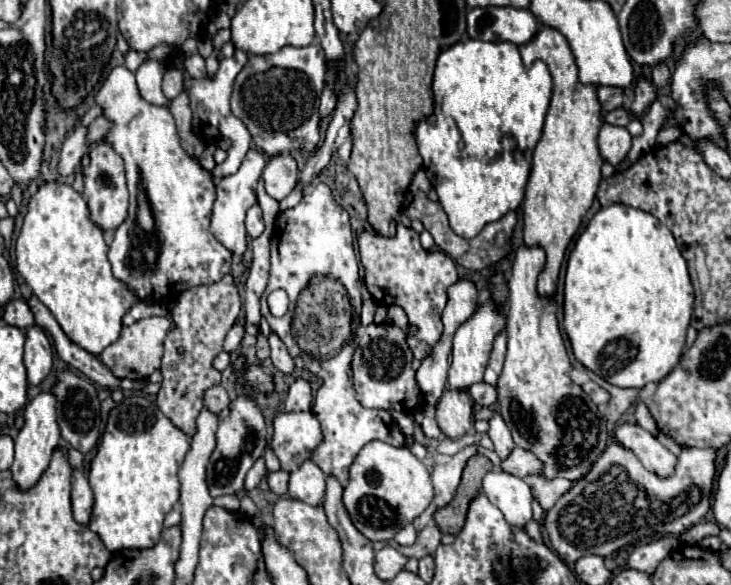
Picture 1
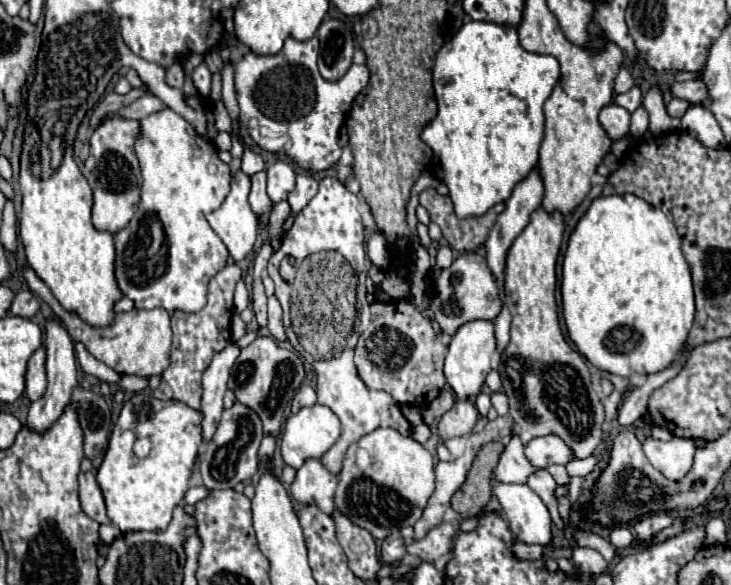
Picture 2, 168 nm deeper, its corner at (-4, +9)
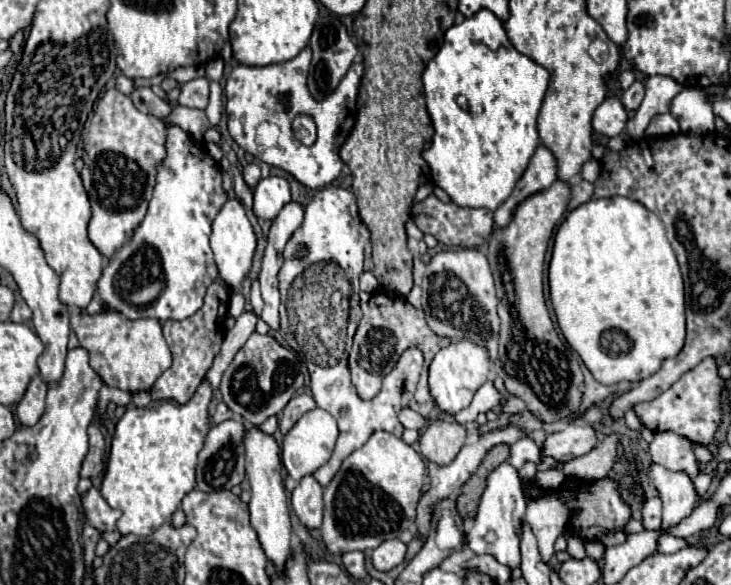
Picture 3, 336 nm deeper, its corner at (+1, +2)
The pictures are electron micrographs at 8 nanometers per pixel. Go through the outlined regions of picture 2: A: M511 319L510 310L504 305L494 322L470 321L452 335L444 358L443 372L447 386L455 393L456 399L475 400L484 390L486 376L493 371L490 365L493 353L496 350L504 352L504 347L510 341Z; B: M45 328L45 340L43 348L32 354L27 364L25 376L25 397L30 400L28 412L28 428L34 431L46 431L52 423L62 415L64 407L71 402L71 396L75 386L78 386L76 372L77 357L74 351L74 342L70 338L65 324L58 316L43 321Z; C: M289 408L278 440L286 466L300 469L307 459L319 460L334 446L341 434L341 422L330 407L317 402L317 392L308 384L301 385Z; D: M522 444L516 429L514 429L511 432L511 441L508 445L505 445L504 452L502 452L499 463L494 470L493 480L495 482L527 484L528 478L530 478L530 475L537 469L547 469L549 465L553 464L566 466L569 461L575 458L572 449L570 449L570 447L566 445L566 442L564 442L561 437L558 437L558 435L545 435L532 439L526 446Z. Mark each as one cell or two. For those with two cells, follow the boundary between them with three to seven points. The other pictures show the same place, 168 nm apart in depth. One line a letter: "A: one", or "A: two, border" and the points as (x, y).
A: two, border (494, 322), (494, 338), (497, 349)
B: two, border (43, 347), (45, 350), (46, 387), (39, 398), (30, 402)
C: two, border (317, 402), (303, 407), (290, 413)
D: two, border (525, 446), (523, 453), (529, 462), (537, 468)

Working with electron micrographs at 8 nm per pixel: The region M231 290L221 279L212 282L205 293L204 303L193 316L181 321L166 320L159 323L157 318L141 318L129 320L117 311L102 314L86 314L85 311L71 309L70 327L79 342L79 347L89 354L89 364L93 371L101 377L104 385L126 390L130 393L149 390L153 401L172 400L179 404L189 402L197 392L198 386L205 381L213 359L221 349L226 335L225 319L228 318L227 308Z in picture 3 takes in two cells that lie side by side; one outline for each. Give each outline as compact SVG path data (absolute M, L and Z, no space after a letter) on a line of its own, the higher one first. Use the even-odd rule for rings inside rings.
M221 279L212 282L205 293L204 303L193 316L181 321L166 320L162 323L162 331L172 353L172 365L155 381L150 388L153 401L172 400L179 404L189 402L197 392L198 386L205 381L213 359L221 349L226 335L225 319L228 318L227 308L231 290Z
M71 309L70 327L79 342L79 347L89 354L89 364L93 371L101 377L104 385L126 390L130 393L149 390L155 381L172 365L171 349L163 336L162 323L157 318L141 318L129 320L117 311L102 312L102 314L86 314L85 311Z

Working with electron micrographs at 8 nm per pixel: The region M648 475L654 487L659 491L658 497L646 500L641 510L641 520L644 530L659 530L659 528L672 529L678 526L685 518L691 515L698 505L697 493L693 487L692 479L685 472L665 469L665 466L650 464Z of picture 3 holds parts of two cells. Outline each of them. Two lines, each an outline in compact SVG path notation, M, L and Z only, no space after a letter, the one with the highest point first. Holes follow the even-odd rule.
M654 463L650 465L649 478L662 500L662 528L672 529L688 518L698 505L696 489L685 472L668 470Z
M652 497L646 500L641 510L641 520L644 530L659 530L662 527L662 500Z

